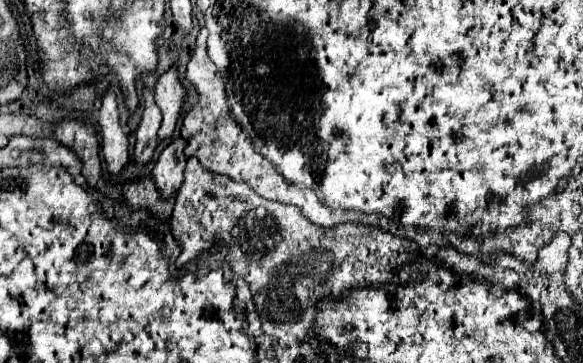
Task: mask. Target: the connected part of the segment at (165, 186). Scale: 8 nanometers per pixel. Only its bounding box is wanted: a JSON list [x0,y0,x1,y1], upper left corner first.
[152,138,186,200]

